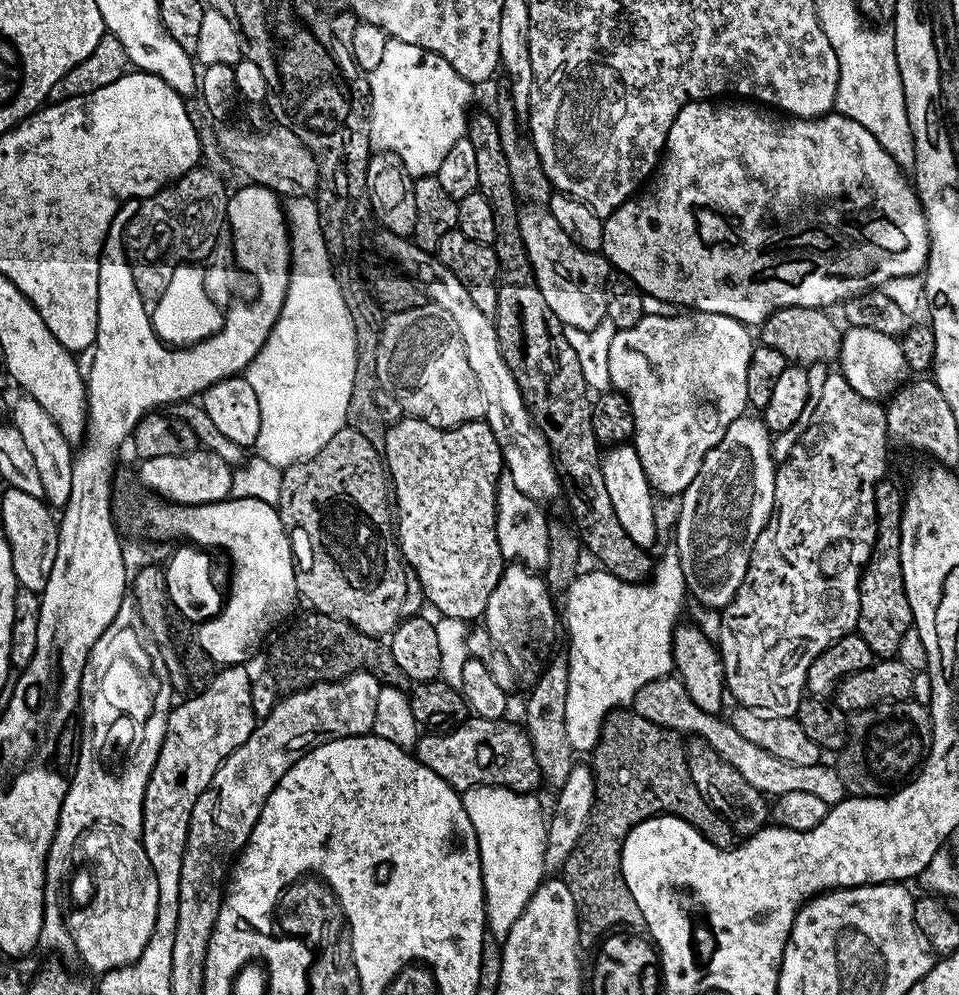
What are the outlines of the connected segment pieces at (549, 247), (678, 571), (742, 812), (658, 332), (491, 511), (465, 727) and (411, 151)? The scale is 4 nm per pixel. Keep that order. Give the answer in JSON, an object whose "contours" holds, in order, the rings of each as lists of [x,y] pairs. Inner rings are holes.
{"contours":[[[[527,210],[520,213],[520,233],[526,254],[546,298],[546,306],[558,314],[565,328],[590,330],[606,318],[606,285],[610,275],[608,257],[600,252],[588,252],[567,236],[547,210]]],[[[674,542],[668,543],[660,560],[655,561],[653,574],[646,583],[628,583],[604,569],[594,568],[590,572],[579,573],[566,589],[564,598],[566,628],[571,644],[566,653],[566,734],[573,751],[586,754],[595,748],[601,726],[609,712],[631,705],[634,694],[646,682],[669,675],[675,667],[672,638],[680,620],[678,616],[682,604],[688,598],[678,548]]],[[[691,737],[685,745],[687,769],[697,786],[698,792],[716,812],[731,820],[733,828],[740,836],[755,835],[758,829],[765,827],[770,818],[770,808],[765,795],[749,784],[746,778],[721,758],[709,743],[700,737]]],[[[684,310],[674,316],[645,315],[634,326],[621,328],[614,334],[614,342],[610,342],[610,354],[608,355],[610,385],[615,391],[621,392],[630,402],[630,410],[634,414],[634,430],[636,431],[634,447],[655,493],[666,494],[673,496],[673,498],[683,495],[683,492],[689,488],[690,482],[697,476],[698,470],[701,469],[708,451],[714,446],[718,446],[718,442],[722,442],[722,434],[726,434],[730,422],[734,422],[738,417],[745,415],[746,409],[749,407],[746,374],[754,347],[753,333],[751,336],[748,332],[751,332],[749,325],[743,324],[741,320],[730,318],[726,314]]],[[[405,415],[396,425],[387,426],[385,434],[385,448],[382,451],[382,459],[386,465],[386,471],[390,477],[390,488],[394,493],[394,512],[398,517],[398,547],[403,563],[414,570],[418,581],[424,588],[424,599],[429,605],[440,611],[441,617],[449,616],[465,622],[476,622],[481,619],[490,602],[490,594],[498,586],[498,578],[506,567],[506,561],[502,550],[498,546],[498,534],[496,533],[496,487],[500,481],[504,468],[504,459],[498,446],[498,438],[490,430],[490,426],[484,420],[471,420],[468,424],[460,424],[456,428],[435,428],[424,420],[418,420],[415,416]]],[[[472,716],[449,732],[421,735],[415,746],[414,755],[422,762],[422,766],[434,770],[434,774],[438,774],[438,778],[445,780],[448,785],[461,794],[468,788],[482,784],[495,784],[497,788],[510,788],[515,792],[531,793],[536,790],[532,788],[541,787],[540,768],[536,764],[534,750],[527,731],[519,723],[517,723],[518,725],[511,724],[510,721],[511,719],[508,718],[487,720],[481,716]]],[[[390,38],[386,42],[386,50],[382,53],[382,62],[378,62],[378,66],[374,66],[374,70],[367,73],[366,79],[370,97],[370,128],[374,133],[373,149],[398,154],[408,172],[423,173],[424,164],[429,164],[433,169],[442,166],[442,158],[446,158],[450,146],[467,137],[470,119],[468,107],[472,104],[474,85],[466,78],[462,78],[462,74],[458,74],[454,66],[446,62],[446,58],[422,46]],[[392,124],[396,124],[396,136],[388,136]]]]}

